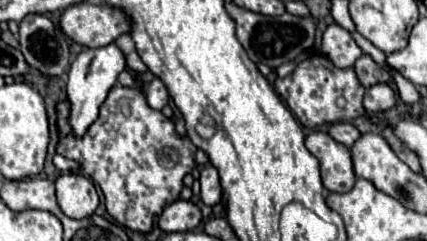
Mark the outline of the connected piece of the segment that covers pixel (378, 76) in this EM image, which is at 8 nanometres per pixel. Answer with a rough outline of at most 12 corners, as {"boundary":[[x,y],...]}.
{"boundary":[[367,54],[355,62],[359,82],[371,88],[389,82],[387,70]]}

